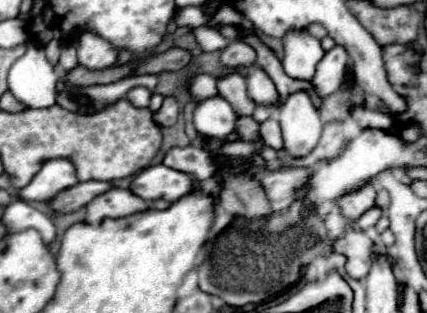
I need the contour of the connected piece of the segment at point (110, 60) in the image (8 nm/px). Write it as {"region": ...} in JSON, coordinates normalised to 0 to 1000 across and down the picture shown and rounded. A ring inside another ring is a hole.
{"region":[[[190,105],[190,118],[180,118],[180,131],[166,137],[180,157],[185,208],[208,220],[251,220],[269,201],[279,176],[265,169],[265,157],[255,157],[255,144],[237,131],[237,118],[208,118],[208,105]]]}

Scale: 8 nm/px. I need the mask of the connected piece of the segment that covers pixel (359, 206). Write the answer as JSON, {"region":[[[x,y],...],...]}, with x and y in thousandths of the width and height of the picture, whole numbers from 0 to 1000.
{"region":[[[874,585],[855,591],[855,604],[845,604],[845,617],[817,617],[817,629],[799,629],[799,642],[789,642],[803,693],[813,693],[817,706],[836,706],[859,668],[869,668],[878,655],[878,597]]]}

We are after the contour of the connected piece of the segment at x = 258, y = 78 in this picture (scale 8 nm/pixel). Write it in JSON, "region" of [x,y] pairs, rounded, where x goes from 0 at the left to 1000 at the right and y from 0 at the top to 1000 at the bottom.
{"region":[[[588,214],[583,246],[578,246],[578,310],[597,329],[597,335],[653,335],[653,297],[639,272],[639,259],[630,259],[630,246],[621,246],[621,233],[611,233],[611,220]]]}

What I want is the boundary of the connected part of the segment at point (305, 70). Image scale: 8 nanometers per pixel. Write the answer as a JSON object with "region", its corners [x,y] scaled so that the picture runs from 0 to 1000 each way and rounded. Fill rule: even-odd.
{"region":[[[714,93],[696,105],[672,105],[663,118],[667,144],[667,182],[663,182],[663,220],[677,246],[728,259],[738,246],[738,214],[756,188],[761,163],[752,137],[738,118],[724,118]]]}

